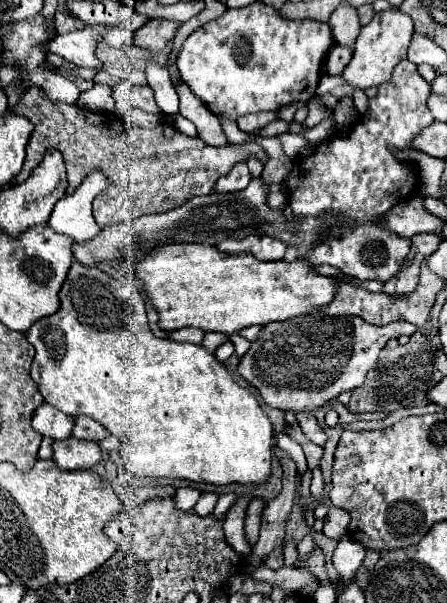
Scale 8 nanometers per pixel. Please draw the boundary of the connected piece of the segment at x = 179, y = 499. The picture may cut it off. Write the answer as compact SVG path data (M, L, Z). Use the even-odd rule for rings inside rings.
M179 488L179 490L175 492L175 496L173 496L175 508L177 508L179 512L191 512L193 506L197 504L199 496L201 496L199 490L193 490L193 488Z

